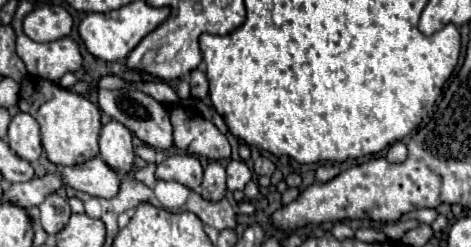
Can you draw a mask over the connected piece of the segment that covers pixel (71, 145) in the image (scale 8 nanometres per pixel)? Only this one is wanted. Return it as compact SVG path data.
M26 76L20 82L20 102L18 108L28 112L40 124L42 146L48 154L48 160L56 166L74 166L90 160L98 154L98 132L100 132L100 110L96 104L86 100L82 94L76 94L68 88L58 86L56 82Z

